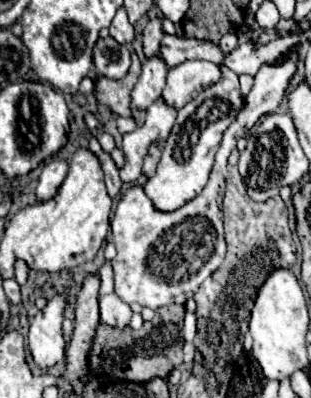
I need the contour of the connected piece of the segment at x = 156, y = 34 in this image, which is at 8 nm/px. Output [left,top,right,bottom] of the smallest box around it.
[143,17,163,57]

